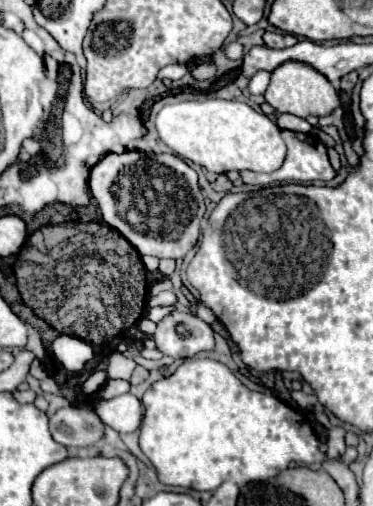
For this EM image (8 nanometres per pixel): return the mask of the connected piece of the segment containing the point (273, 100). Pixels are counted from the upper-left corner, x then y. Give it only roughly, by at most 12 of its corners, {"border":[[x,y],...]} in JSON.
{"border":[[288,60],[264,96],[278,112],[328,116],[338,92],[312,66]]}

